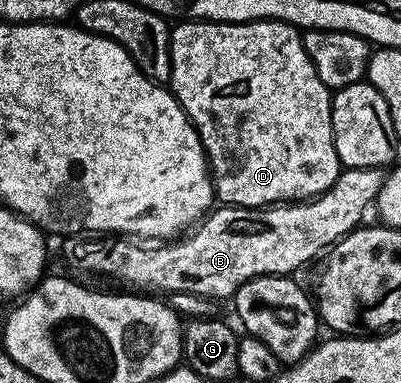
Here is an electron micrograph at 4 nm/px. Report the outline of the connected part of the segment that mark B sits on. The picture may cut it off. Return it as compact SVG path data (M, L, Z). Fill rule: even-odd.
M343 168L336 183L319 197L279 203L264 209L237 209L235 205L218 207L185 235L165 243L106 239L103 245L89 249L82 242L85 240L70 235L63 240L66 242L62 249L72 268L99 273L126 291L137 291L142 295L187 293L230 299L242 284L258 276L293 274L293 269L308 264L318 252L329 250L341 237L359 228L366 208L375 204L383 180L382 169Z

